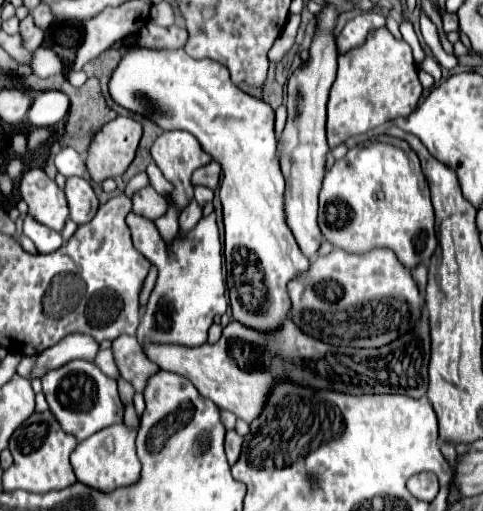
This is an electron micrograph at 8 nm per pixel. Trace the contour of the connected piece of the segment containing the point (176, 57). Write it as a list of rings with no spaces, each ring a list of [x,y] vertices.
[[[135,46],[135,48],[127,48],[125,54],[121,56],[119,64],[115,66],[113,74],[111,74],[111,80],[109,80],[109,96],[111,100],[133,112],[133,114],[139,114],[139,116],[147,116],[149,120],[153,120],[159,128],[163,130],[185,130],[185,132],[191,132],[199,144],[203,146],[205,152],[209,152],[213,156],[213,160],[219,160],[221,162],[221,168],[223,168],[223,182],[221,182],[221,204],[223,204],[223,222],[225,222],[225,264],[227,264],[227,288],[229,288],[229,302],[231,302],[231,314],[233,314],[233,320],[241,322],[243,326],[247,328],[253,328],[257,332],[275,332],[287,318],[289,310],[291,310],[291,300],[287,296],[287,282],[293,280],[295,276],[299,276],[301,272],[305,272],[309,268],[309,260],[303,256],[303,252],[299,252],[299,246],[285,222],[285,208],[283,208],[283,192],[285,192],[285,182],[283,182],[283,174],[281,174],[281,168],[279,168],[279,158],[277,158],[277,152],[275,152],[275,130],[273,130],[273,122],[275,122],[275,112],[269,104],[245,94],[243,90],[239,90],[231,78],[229,78],[229,72],[227,68],[223,68],[221,64],[213,62],[213,60],[195,60],[191,56],[187,56],[187,52],[183,48],[175,48],[175,50],[167,50],[167,48],[161,48],[161,50],[155,50],[155,48],[143,48],[143,46]]]

